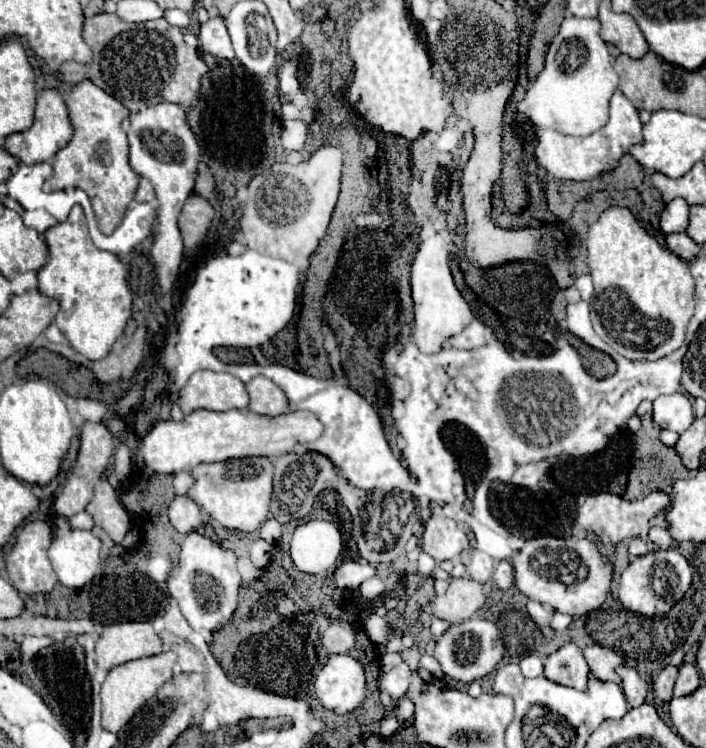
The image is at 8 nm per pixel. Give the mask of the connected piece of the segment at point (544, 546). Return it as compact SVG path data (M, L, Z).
M534 538L526 540L524 548L514 556L514 586L518 592L548 604L558 612L566 614L590 614L598 610L606 600L612 578L612 564L600 556L590 540L564 540L564 538Z

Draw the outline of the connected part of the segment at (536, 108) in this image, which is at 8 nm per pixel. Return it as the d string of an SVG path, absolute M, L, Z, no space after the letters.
M564 18L548 48L544 70L518 104L518 112L526 116L526 128L533 129L526 129L526 142L537 142L534 126L550 128L566 136L594 134L608 122L608 102L616 90L618 74L612 68L606 42L600 38L600 22L596 18Z

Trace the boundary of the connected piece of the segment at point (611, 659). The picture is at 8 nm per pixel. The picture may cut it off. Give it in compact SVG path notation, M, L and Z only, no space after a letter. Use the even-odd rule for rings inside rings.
M592 644L592 646L584 648L584 658L586 658L586 662L588 662L588 666L596 678L616 682L616 684L622 682L622 678L618 678L618 674L616 674L616 668L626 664L622 654L614 652L612 648Z

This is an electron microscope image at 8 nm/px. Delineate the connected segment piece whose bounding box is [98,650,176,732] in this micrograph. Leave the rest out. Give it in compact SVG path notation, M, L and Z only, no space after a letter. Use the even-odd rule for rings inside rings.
M162 652L150 658L140 658L134 662L126 662L122 666L116 666L114 670L108 672L106 682L102 684L102 692L98 701L98 710L100 710L100 726L108 732L118 732L122 730L122 726L136 714L136 710L140 710L146 700L150 700L158 688L172 678L172 668L176 664L176 654L170 652ZM102 718L102 725L101 725Z

